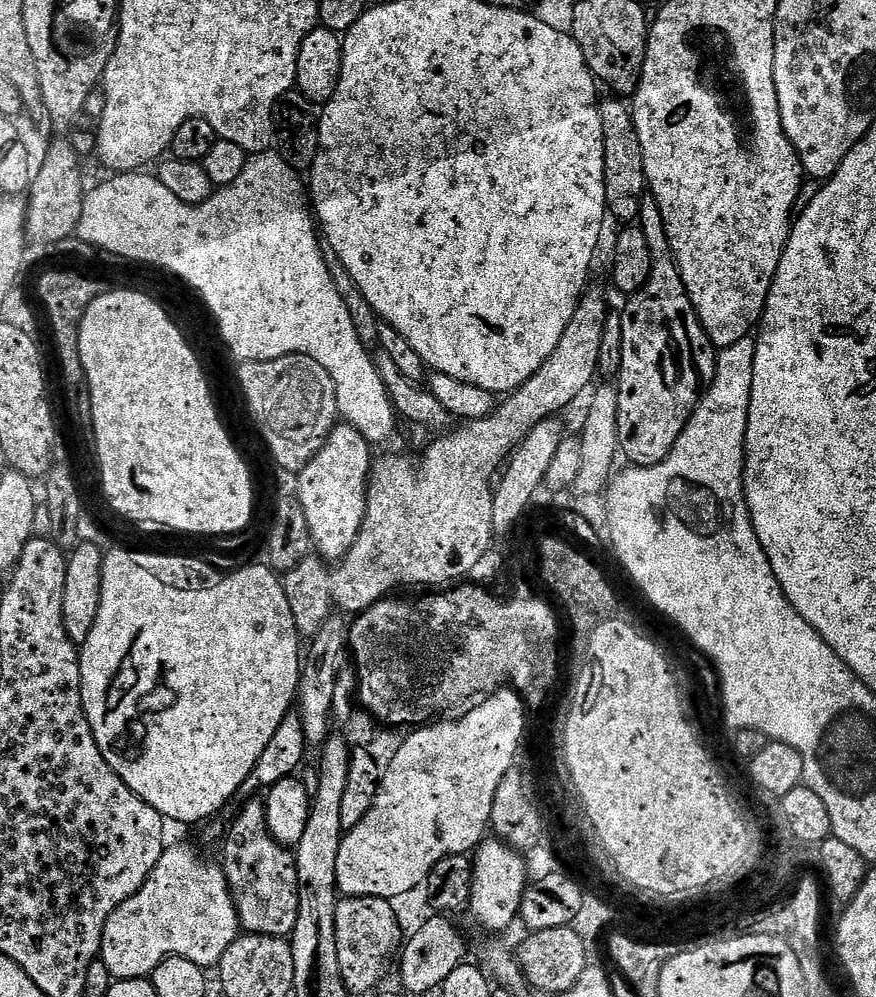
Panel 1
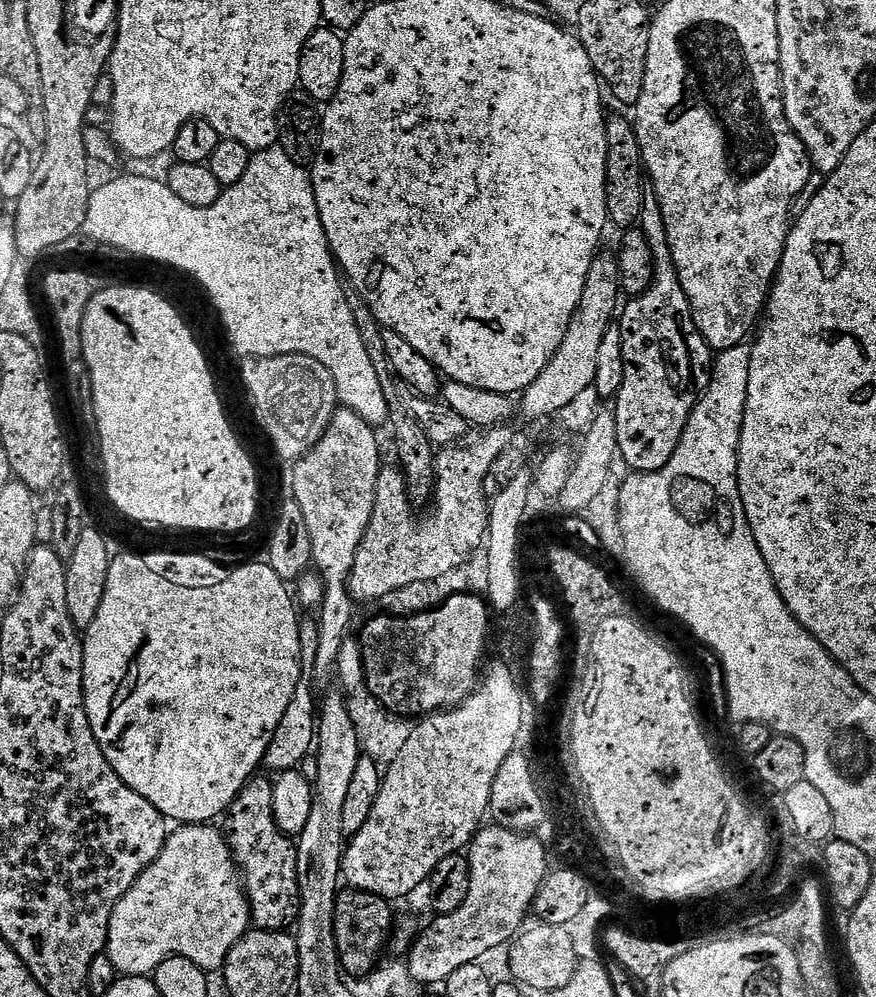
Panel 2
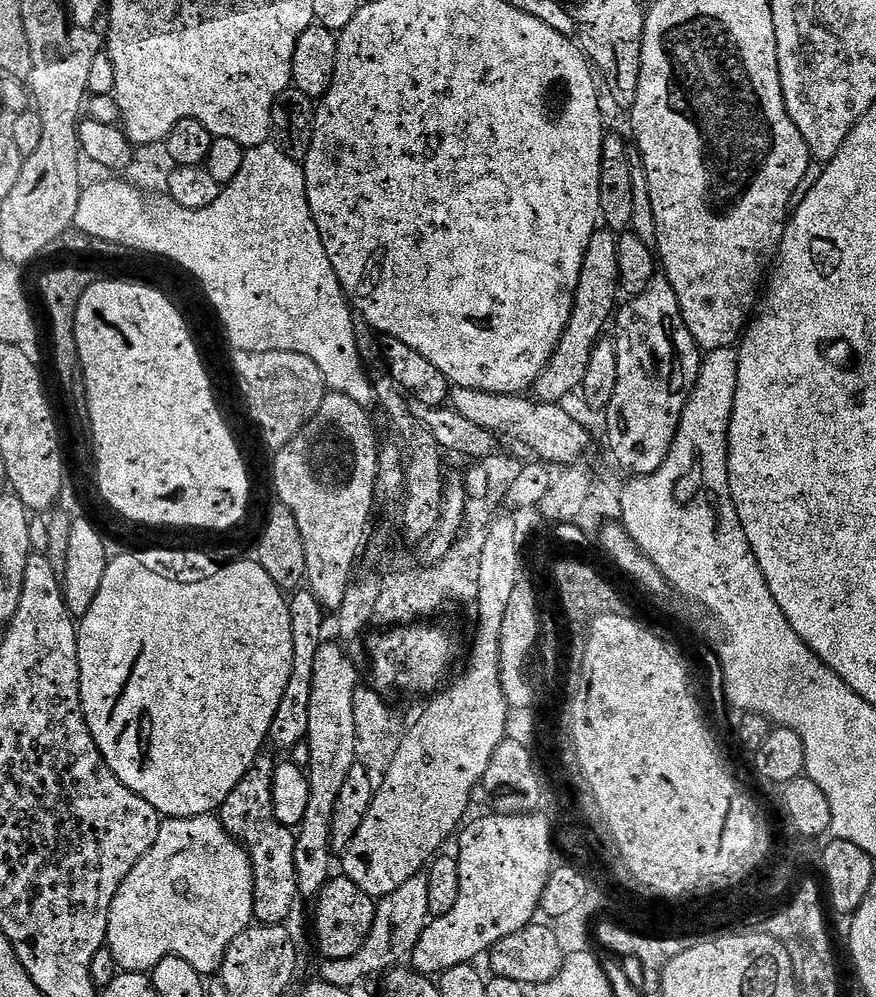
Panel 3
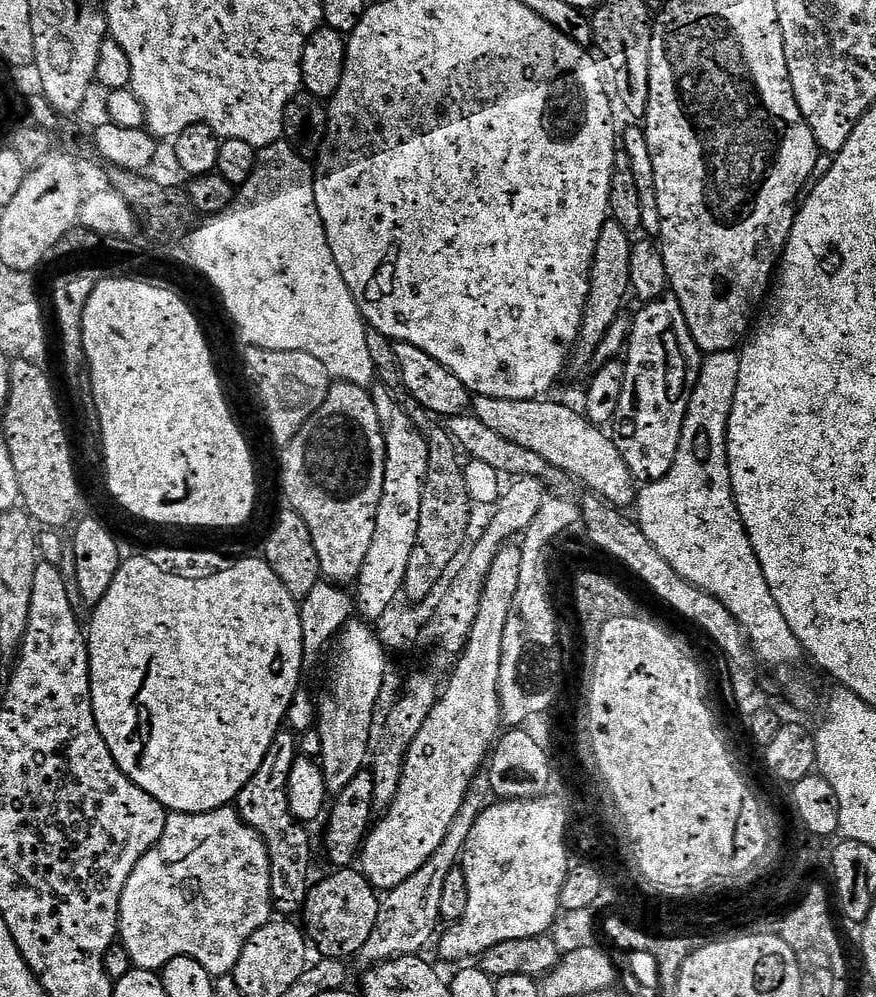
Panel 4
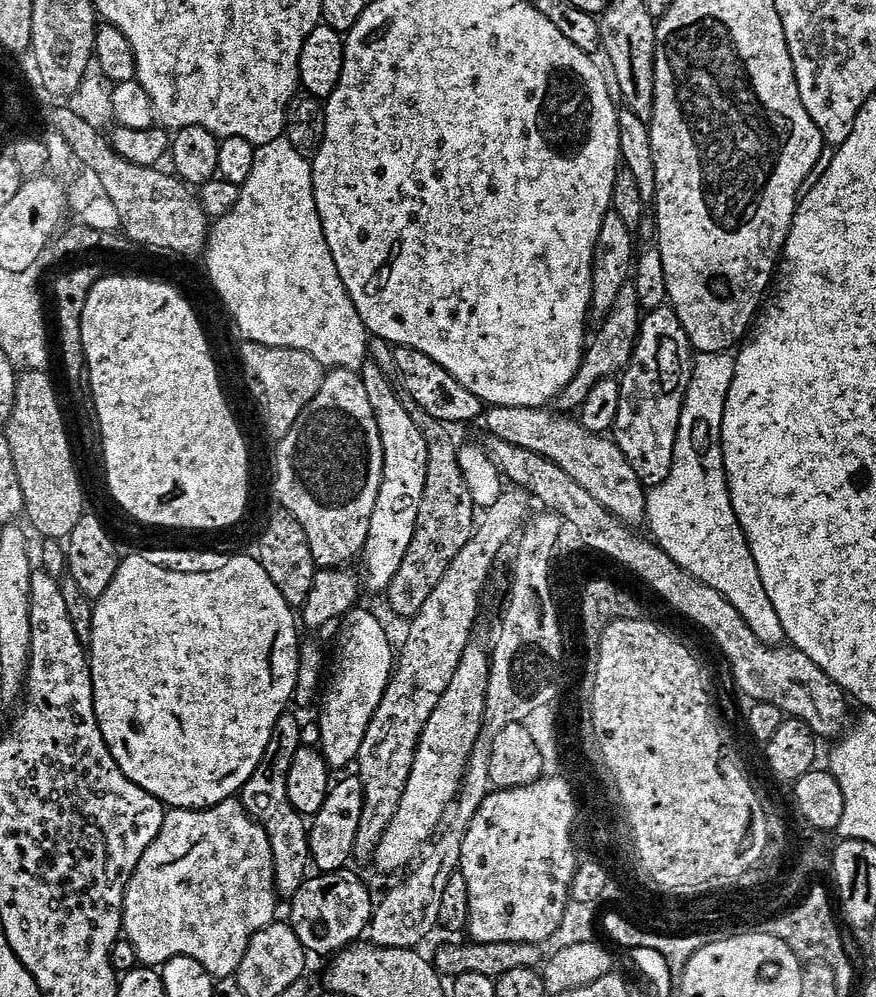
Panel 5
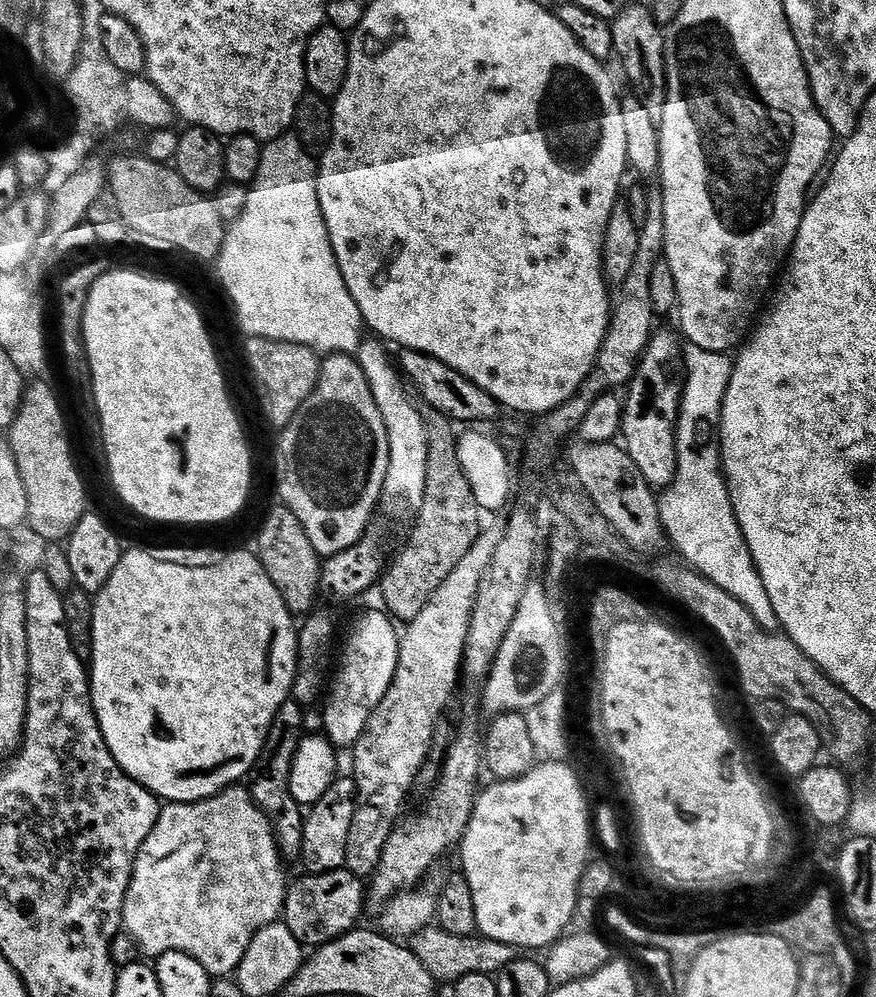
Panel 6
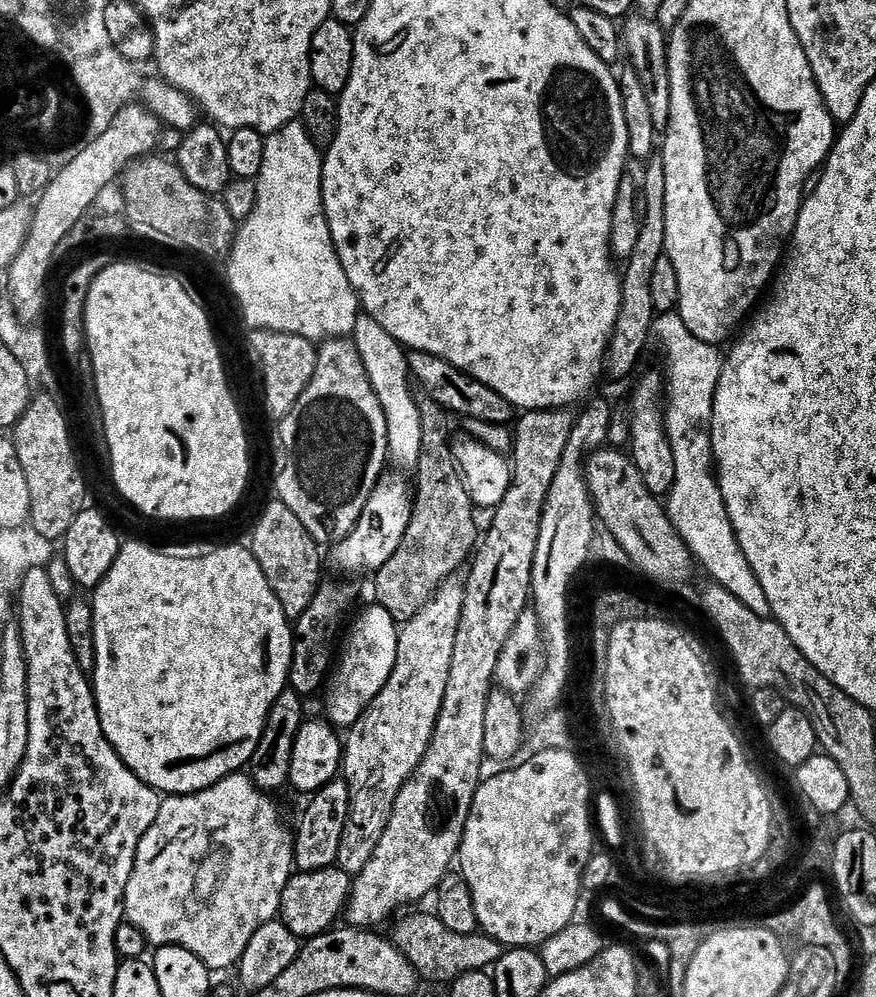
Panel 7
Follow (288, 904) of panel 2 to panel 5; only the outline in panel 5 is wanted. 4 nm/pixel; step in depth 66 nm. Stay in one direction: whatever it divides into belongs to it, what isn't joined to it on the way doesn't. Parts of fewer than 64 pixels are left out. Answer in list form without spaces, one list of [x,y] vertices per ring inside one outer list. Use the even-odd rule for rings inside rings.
[[[291,714],[280,716],[278,722],[274,722],[274,734],[266,746],[266,754],[262,754],[262,762],[258,762],[254,774],[238,793],[238,799],[244,805],[245,812],[266,830],[272,851],[272,872],[276,876],[276,891],[284,898],[292,897],[304,884],[310,872],[309,825],[305,817],[301,816],[298,810],[294,810],[288,793],[290,762],[294,762],[294,754],[301,746],[299,722]]]

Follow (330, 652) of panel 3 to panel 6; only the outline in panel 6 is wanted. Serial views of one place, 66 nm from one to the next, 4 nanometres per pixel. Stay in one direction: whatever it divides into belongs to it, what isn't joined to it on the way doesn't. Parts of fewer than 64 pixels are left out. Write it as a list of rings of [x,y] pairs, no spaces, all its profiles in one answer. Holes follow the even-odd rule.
[[[376,608],[362,613],[353,622],[352,629],[344,640],[344,653],[336,668],[328,701],[324,704],[322,732],[337,749],[348,750],[358,742],[370,714],[378,706],[378,702],[382,702],[398,666],[400,637],[401,633],[398,628],[396,632],[391,618]]]

